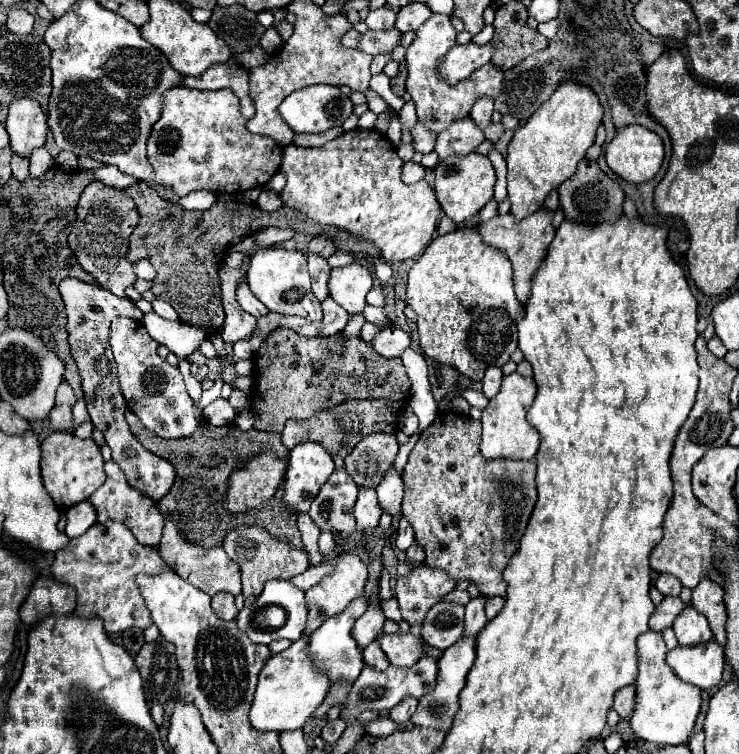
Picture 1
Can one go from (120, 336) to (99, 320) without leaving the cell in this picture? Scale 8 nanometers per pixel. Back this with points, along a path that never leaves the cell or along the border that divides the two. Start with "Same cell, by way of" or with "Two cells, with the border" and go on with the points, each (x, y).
Two cells, with the border (128, 409), (125, 397), (121, 392), (117, 363), (115, 362), (110, 345), (110, 327), (111, 322), (119, 317), (142, 321)

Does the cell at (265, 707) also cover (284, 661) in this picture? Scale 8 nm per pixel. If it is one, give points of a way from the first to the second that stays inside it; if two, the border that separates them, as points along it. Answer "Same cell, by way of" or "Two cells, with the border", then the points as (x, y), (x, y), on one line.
Same cell, by way of (274, 685)

